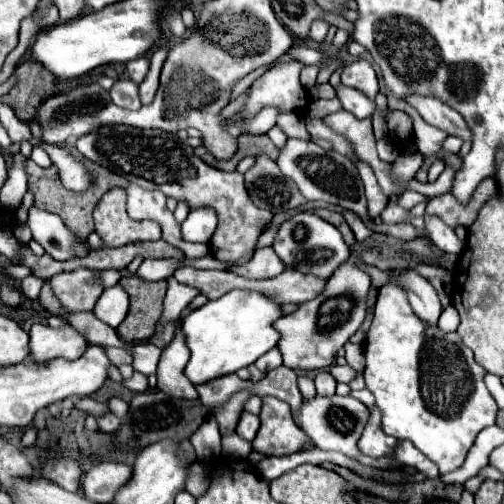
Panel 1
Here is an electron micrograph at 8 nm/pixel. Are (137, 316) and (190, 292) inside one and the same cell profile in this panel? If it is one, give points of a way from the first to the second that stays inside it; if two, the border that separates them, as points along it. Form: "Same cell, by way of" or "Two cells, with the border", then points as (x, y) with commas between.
Two cells, with the border (158, 327), (158, 321), (160, 320), (161, 314), (163, 313), (163, 300), (167, 291), (166, 280)

